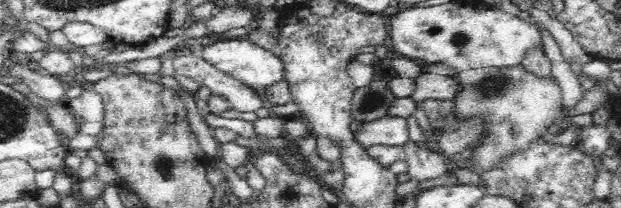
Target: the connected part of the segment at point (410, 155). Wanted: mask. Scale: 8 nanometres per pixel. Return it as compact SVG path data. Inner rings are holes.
M411 141L404 146L404 159L409 165L407 173L415 181L429 181L441 177L447 171L448 165L441 153L419 147Z

